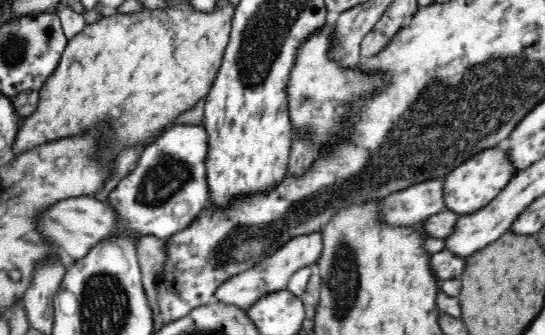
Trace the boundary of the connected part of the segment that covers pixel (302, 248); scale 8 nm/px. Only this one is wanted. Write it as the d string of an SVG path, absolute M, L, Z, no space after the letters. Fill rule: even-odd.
M320 232L293 237L281 245L271 256L264 258L258 265L248 268L239 274L232 275L217 290L214 297L217 301L235 305L244 311L249 310L261 296L271 292L287 289L292 274L304 266L314 266L323 250L323 237Z

